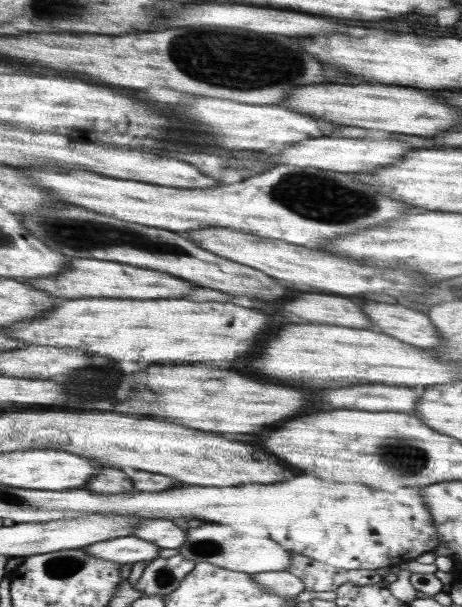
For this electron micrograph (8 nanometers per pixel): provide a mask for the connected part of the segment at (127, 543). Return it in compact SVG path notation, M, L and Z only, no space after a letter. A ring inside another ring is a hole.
M135 536L127 538L115 538L86 547L88 553L95 557L115 560L121 564L141 562L143 560L152 561L158 556L162 548L151 541L146 541Z

